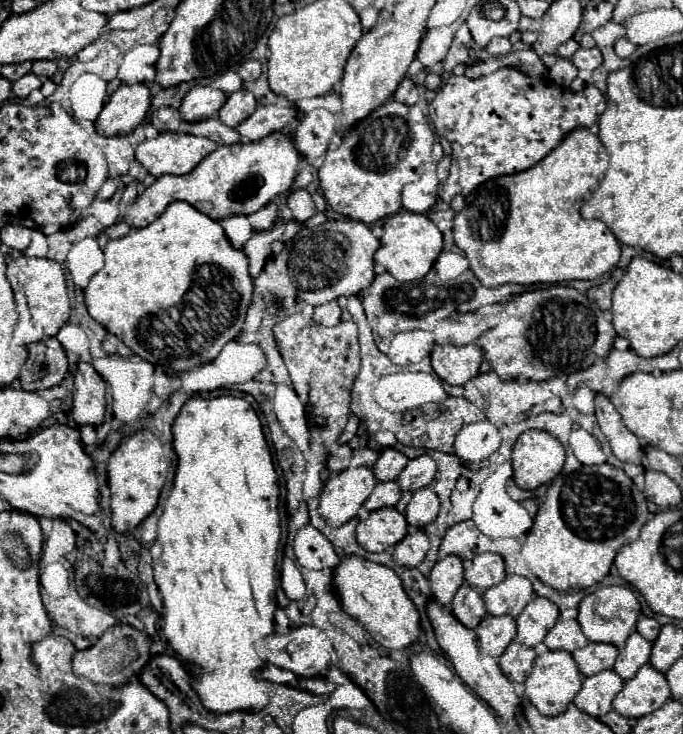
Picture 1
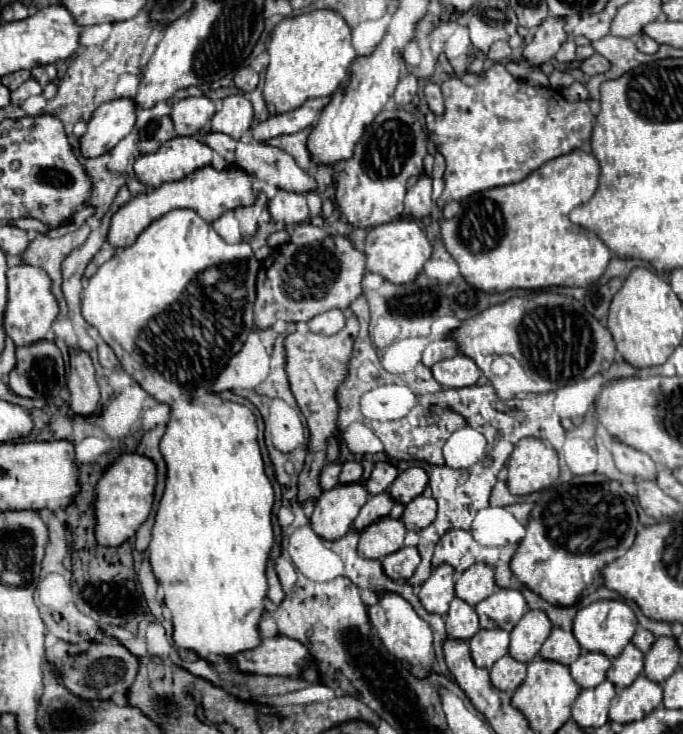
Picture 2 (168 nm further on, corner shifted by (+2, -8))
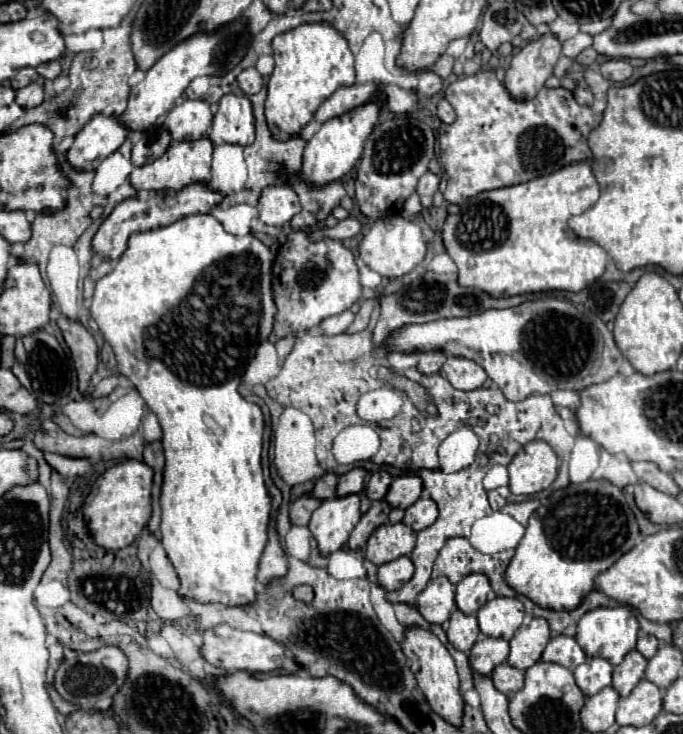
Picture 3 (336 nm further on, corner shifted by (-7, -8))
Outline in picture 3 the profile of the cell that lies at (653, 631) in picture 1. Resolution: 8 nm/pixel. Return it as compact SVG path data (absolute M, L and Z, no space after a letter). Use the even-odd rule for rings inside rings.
M641 635L641 637L637 639L637 651L639 651L643 657L647 657L647 659L651 659L651 657L657 653L657 647L659 647L659 641L657 641L657 637L653 637L653 635Z

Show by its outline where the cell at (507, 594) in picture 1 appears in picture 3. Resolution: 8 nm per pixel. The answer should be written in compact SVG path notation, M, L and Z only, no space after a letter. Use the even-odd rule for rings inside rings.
M495 597L477 611L481 633L489 637L505 637L507 641L521 627L525 607L517 597Z

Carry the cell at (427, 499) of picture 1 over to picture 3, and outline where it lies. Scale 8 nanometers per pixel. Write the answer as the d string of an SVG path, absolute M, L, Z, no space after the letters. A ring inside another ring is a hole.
M421 497L421 499L417 499L411 507L405 509L405 519L403 519L403 523L409 525L413 531L419 533L421 529L433 525L435 519L437 519L437 515L439 515L439 513L437 513L435 501L429 499L429 497Z

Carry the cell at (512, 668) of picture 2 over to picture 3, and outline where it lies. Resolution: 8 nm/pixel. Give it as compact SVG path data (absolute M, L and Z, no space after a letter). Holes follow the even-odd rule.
M501 663L497 665L497 669L493 669L491 679L501 693L513 697L525 685L525 671L511 667L509 663Z

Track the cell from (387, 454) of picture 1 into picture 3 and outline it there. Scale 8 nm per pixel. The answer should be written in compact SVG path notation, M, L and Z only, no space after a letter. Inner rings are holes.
M385 469L373 473L371 479L367 481L367 497L371 501L381 501L387 495L387 491L389 491L391 481L393 481L393 477Z

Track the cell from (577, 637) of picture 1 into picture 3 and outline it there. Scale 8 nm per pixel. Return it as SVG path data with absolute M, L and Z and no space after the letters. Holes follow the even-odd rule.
M561 633L561 635L557 635L549 641L541 659L551 661L551 663L559 663L567 669L575 669L577 665L587 661L587 655L581 649L581 645L575 641L575 637L569 637L569 635Z

